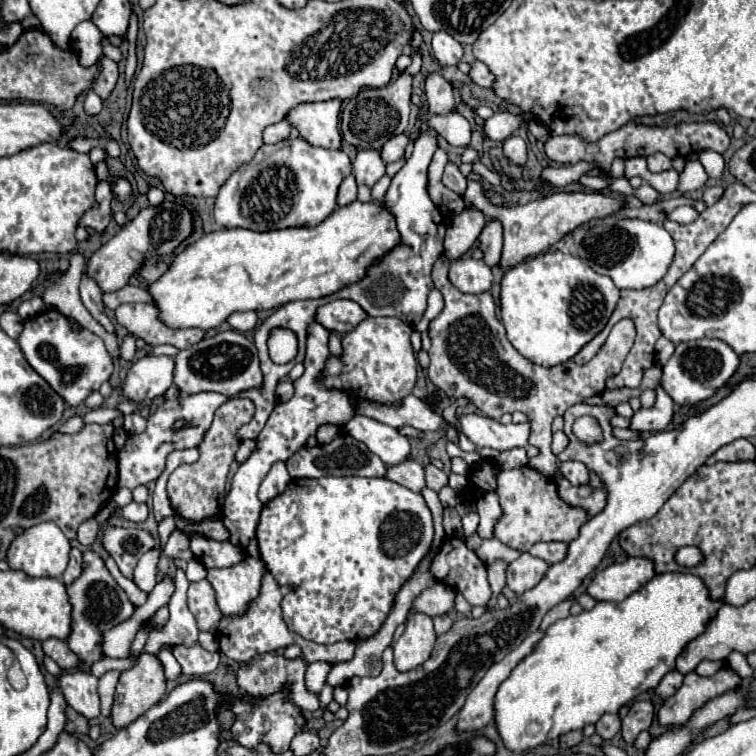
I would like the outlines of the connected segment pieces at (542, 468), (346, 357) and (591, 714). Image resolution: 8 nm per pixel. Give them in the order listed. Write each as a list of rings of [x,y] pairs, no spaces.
[[[440,257],[434,263],[431,277],[434,279],[434,285],[444,295],[444,309],[428,325],[428,335],[432,341],[432,347],[428,351],[430,381],[448,397],[470,397],[474,405],[482,409],[484,415],[496,421],[504,413],[522,411],[530,423],[528,443],[538,447],[538,455],[528,459],[528,467],[552,479],[556,473],[556,457],[550,451],[552,419],[556,415],[562,415],[570,405],[584,401],[592,395],[600,395],[604,391],[606,379],[622,369],[622,363],[634,343],[634,323],[630,319],[620,319],[612,327],[600,351],[584,365],[566,361],[554,367],[542,367],[528,361],[512,347],[506,337],[504,325],[496,319],[494,299],[490,293],[466,295],[452,287],[452,283],[448,283],[446,273],[448,261],[446,257]]]
[[[366,317],[356,329],[352,329],[350,333],[346,333],[342,337],[342,355],[330,355],[324,363],[324,369],[320,373],[320,383],[328,389],[342,389],[342,391],[350,391],[352,397],[358,401],[366,399],[366,401],[374,401],[374,403],[382,403],[382,405],[394,405],[396,401],[404,399],[406,395],[412,393],[414,385],[416,385],[416,357],[410,345],[410,335],[412,335],[412,327],[408,323],[404,323],[402,319],[396,317]]]
[[[660,573],[620,603],[600,601],[590,611],[552,623],[534,645],[534,651],[512,669],[510,677],[502,681],[494,695],[494,723],[502,743],[510,751],[524,753],[572,729],[584,729],[604,713],[618,713],[622,705],[654,689],[666,673],[674,671],[680,651],[704,631],[704,623],[716,615],[720,603],[708,599],[700,577],[690,573]]]

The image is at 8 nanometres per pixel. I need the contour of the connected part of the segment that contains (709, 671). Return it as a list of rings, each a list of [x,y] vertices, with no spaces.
[[[704,659],[704,661],[696,667],[696,673],[708,677],[708,675],[714,675],[714,673],[716,673],[718,669],[722,669],[722,667],[726,667],[726,661],[708,661],[708,659]]]

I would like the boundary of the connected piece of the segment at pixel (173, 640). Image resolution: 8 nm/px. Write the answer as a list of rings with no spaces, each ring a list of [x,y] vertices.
[[[176,569],[174,593],[168,601],[170,619],[162,629],[152,631],[148,635],[144,651],[158,653],[160,645],[164,645],[164,643],[186,645],[186,647],[192,647],[198,643],[198,627],[196,627],[194,615],[188,611],[188,605],[186,605],[186,589],[188,589],[186,573],[182,569]]]

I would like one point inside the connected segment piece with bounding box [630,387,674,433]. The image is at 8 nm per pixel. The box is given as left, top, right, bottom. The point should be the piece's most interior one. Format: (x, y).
(656, 418)

